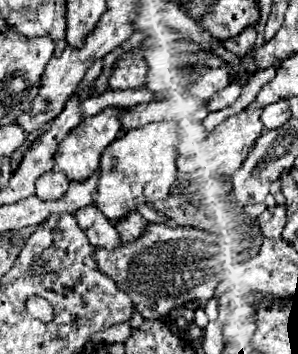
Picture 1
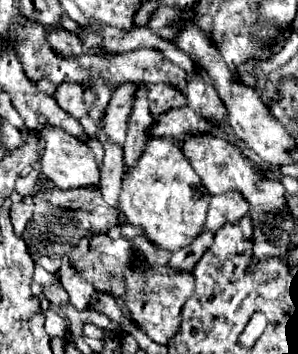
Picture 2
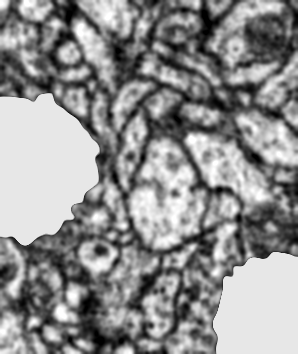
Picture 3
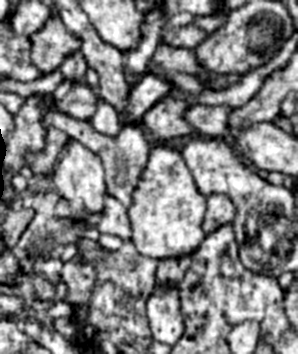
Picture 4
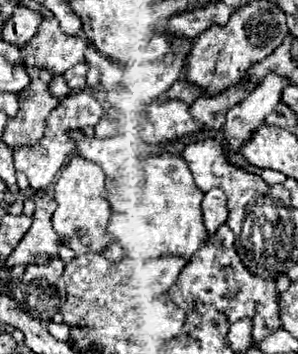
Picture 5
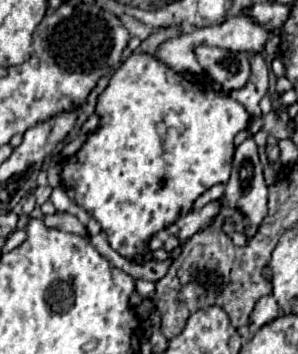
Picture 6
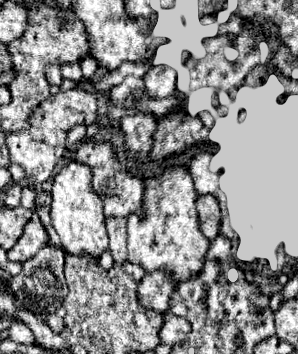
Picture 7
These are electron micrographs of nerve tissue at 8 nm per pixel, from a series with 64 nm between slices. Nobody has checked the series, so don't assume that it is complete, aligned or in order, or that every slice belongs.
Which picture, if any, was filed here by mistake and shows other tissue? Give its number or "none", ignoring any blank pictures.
6

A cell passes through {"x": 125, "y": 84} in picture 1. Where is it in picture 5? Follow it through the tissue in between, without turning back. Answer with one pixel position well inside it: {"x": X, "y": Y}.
{"x": 168, "y": 120}

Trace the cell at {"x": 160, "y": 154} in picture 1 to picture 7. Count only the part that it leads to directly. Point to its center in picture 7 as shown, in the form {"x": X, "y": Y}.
{"x": 166, "y": 235}

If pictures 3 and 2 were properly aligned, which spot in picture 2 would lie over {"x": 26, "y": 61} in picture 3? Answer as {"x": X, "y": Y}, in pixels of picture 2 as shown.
{"x": 21, "y": 64}

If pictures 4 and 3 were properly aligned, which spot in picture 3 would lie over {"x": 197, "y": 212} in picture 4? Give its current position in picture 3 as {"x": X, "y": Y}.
{"x": 199, "y": 209}

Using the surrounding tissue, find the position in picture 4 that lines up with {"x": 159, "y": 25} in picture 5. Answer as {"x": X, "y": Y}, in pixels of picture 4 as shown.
{"x": 162, "y": 31}

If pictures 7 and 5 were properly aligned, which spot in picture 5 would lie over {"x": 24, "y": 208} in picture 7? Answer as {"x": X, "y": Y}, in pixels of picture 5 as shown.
{"x": 24, "y": 216}

